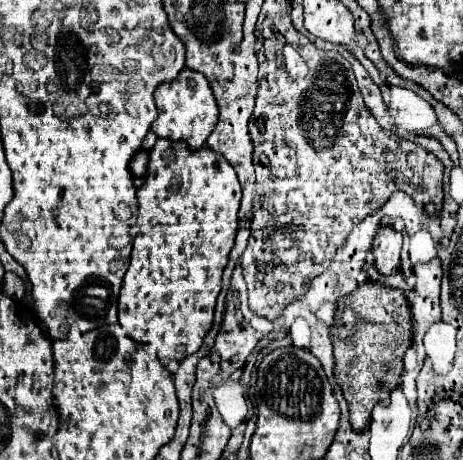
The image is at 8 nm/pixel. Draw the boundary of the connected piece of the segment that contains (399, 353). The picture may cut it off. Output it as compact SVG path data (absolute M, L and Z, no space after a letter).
M366 281L336 303L334 325L330 327L334 345L334 377L342 387L350 409L350 423L364 431L370 423L372 407L388 397L400 383L402 357L412 345L412 313L404 291L390 285Z

